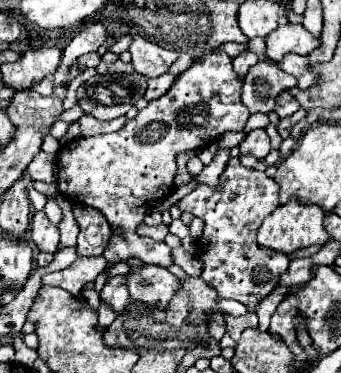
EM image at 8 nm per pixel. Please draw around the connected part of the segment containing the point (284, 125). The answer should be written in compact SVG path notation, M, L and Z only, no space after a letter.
M299 110L299 112L295 112L293 116L289 116L289 118L285 118L285 120L281 120L279 122L279 126L277 126L277 130L279 130L279 134L281 134L281 138L289 138L291 136L291 128L301 120L301 118L305 118L307 116L307 110Z

